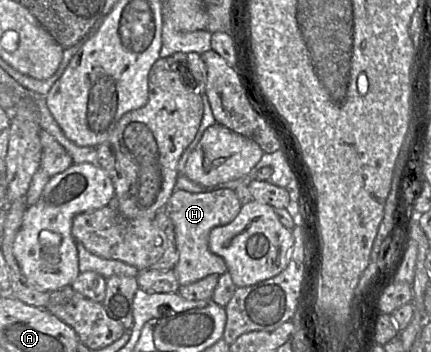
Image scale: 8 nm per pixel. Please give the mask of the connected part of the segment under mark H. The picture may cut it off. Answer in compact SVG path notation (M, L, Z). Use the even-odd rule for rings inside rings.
M215 188L201 193L174 190L163 210L174 225L179 259L173 270L180 286L189 285L211 274L222 275L228 271L225 260L210 251L209 234L213 228L232 222L241 207L235 191L231 189Z

